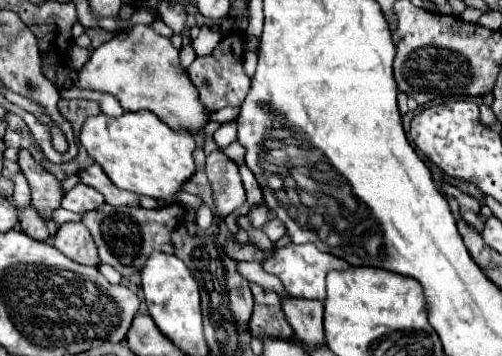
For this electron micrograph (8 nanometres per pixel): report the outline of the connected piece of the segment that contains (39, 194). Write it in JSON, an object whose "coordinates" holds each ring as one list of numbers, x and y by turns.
{"coordinates":[[19,148,17,164,21,166,21,170,23,170,23,174,29,182,33,208,37,208,47,218,51,218,51,212,55,208,59,208,59,202,61,202,61,196,63,196,59,180,55,176,51,176,49,172,45,172,41,168,41,164,37,164,25,148]]}

